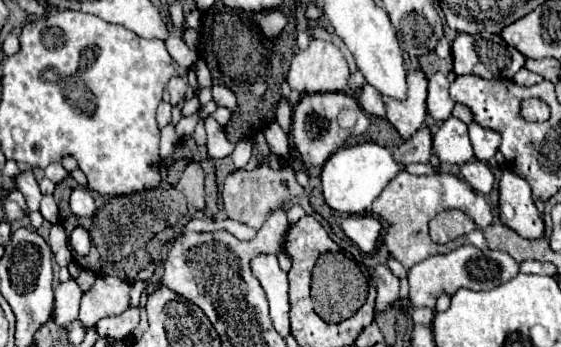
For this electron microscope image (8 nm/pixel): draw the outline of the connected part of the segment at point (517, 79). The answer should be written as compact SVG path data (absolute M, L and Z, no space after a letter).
M520 69L516 75L514 75L514 79L512 79L516 85L524 85L524 87L530 87L530 85L536 85L536 83L540 83L540 81L544 81L544 77L542 75L538 75L538 73L532 73L532 71L528 71L528 69Z

